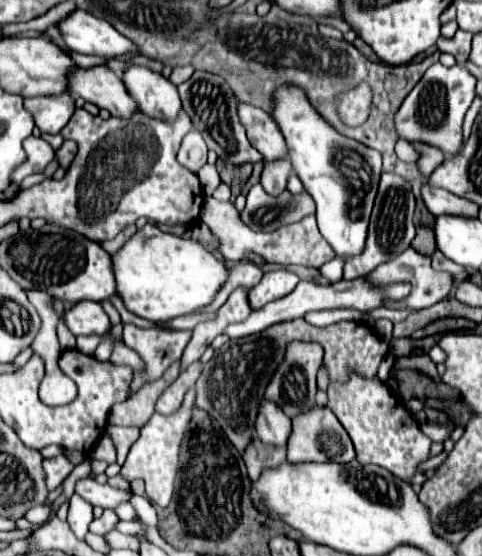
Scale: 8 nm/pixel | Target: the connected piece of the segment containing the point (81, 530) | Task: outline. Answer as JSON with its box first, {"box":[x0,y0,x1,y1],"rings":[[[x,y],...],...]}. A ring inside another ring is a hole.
{"box":[67,494,93,540],"rings":[[[73,494],[71,502],[69,502],[67,522],[79,540],[85,540],[91,520],[93,520],[93,506],[87,500],[83,500],[79,494]]]}

